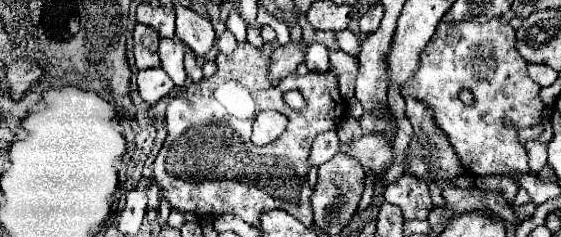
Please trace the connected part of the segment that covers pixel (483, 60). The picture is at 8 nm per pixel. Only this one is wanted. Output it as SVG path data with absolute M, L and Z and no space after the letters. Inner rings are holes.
M493 17L487 23L475 23L475 21L445 23L445 21L441 21L437 25L431 41L427 43L427 47L423 49L423 53L419 57L421 57L421 65L419 65L415 77L411 77L411 81L407 81L407 85L403 85L401 95L415 97L431 109L433 121L449 137L449 143L453 145L455 153L459 155L465 171L475 177L509 175L513 179L515 179L515 171L529 173L527 151L519 141L517 129L537 125L541 121L545 103L539 97L541 87L535 85L535 81L531 81L527 77L527 63L523 61L523 57L519 57L519 51L515 49L515 29L507 21L501 21L501 17L497 17L497 19ZM461 89L473 91L475 105L463 105L459 101L457 95ZM503 119L511 119L515 127L507 129L503 125Z

